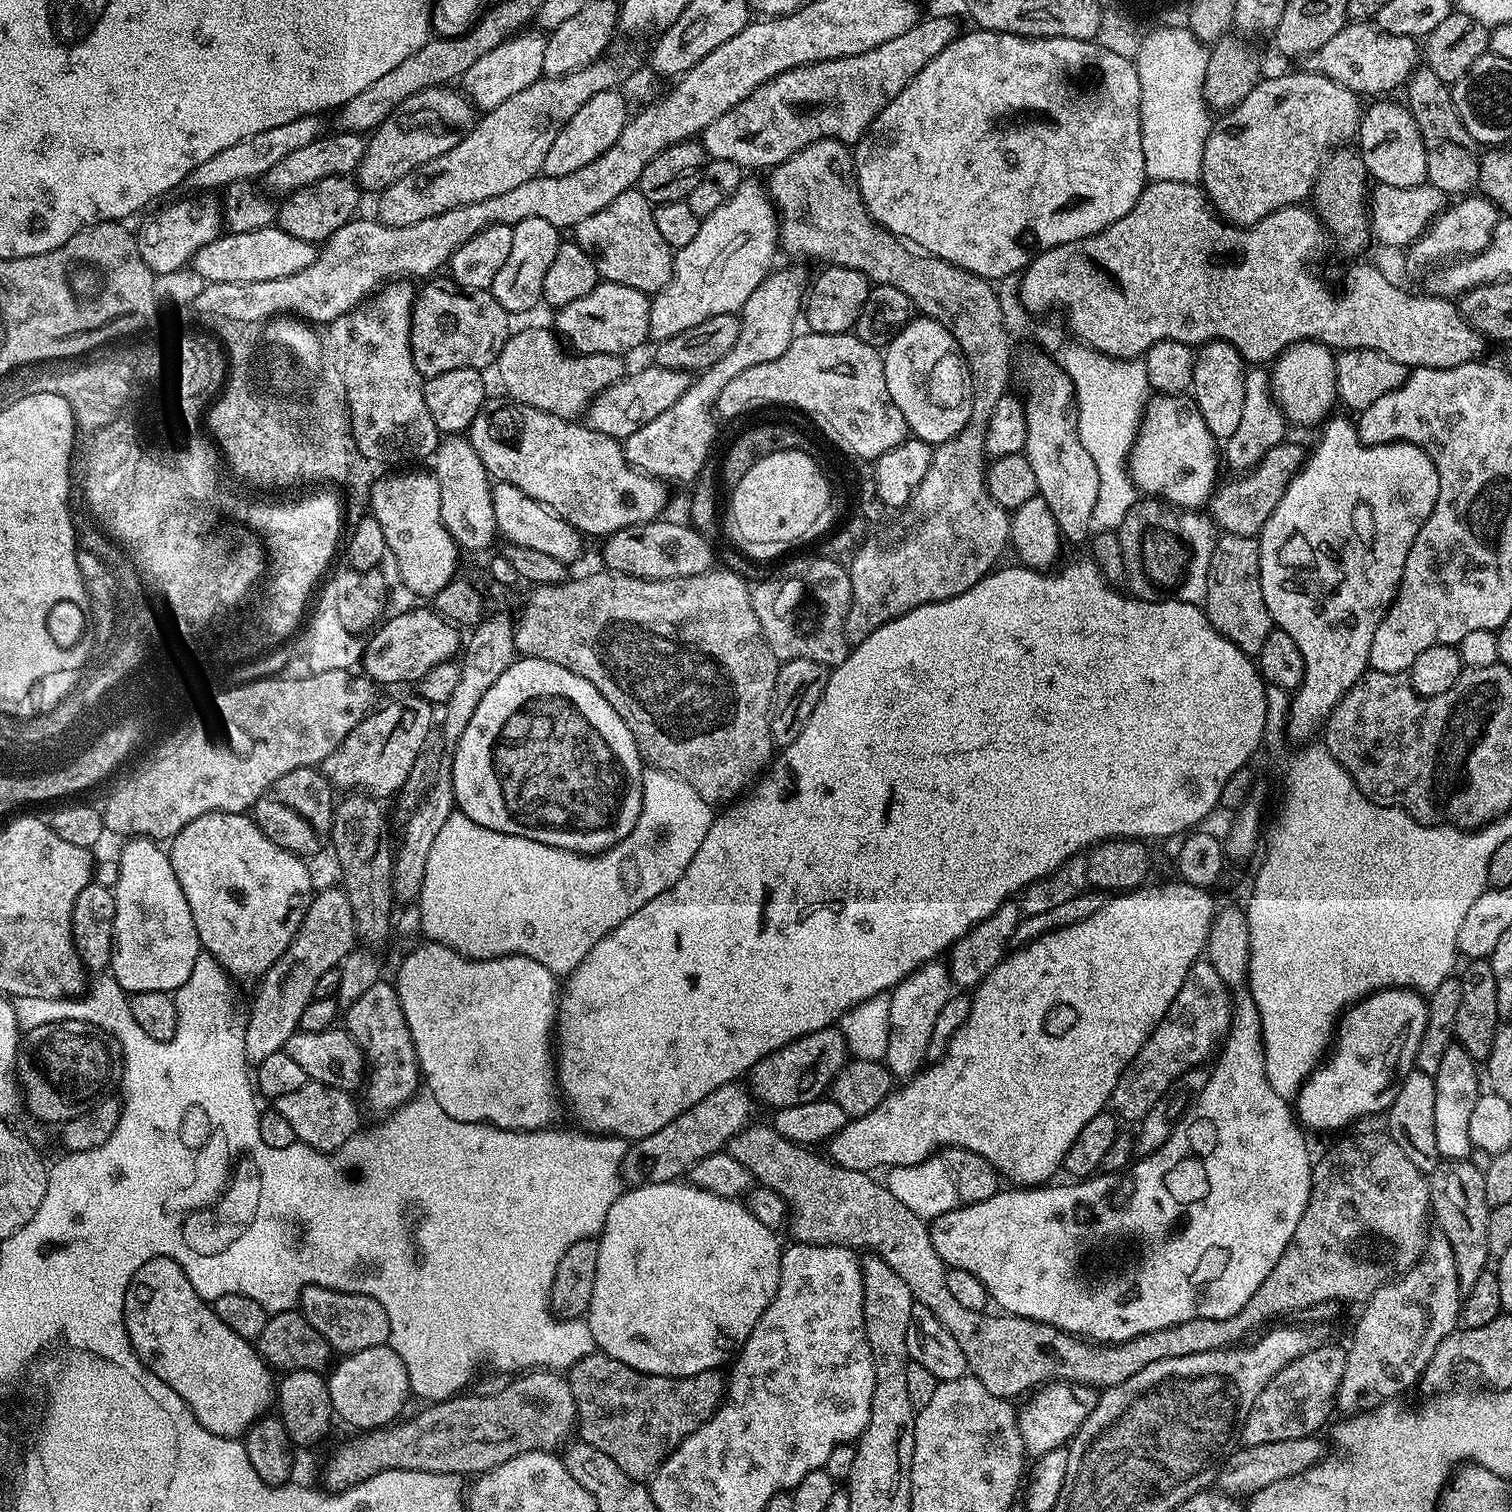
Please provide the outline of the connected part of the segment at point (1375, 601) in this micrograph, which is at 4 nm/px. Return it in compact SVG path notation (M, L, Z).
M1333 415L1319 429L1319 431L1321 430L1321 440L1313 446L1312 452L1310 448L1300 471L1286 486L1278 506L1274 506L1270 518L1266 518L1264 529L1261 530L1258 537L1260 541L1262 598L1266 598L1266 610L1270 610L1273 625L1281 628L1286 634L1290 634L1290 638L1294 638L1294 646L1298 646L1304 663L1304 677L1299 688L1295 689L1294 695L1291 697L1286 717L1287 736L1289 735L1294 740L1304 740L1303 742L1311 741L1315 737L1312 735L1315 732L1317 735L1323 729L1324 722L1334 710L1334 706L1338 706L1340 699L1363 678L1365 672L1369 671L1370 642L1374 642L1374 630L1378 630L1382 618L1396 598L1396 591L1400 589L1400 579L1406 570L1406 558L1410 554L1410 546L1414 546L1414 538L1418 538L1418 530L1422 530L1426 518L1430 518L1430 514L1438 502L1438 486L1440 485L1438 470L1434 466L1434 462L1417 444L1403 442L1366 444L1357 436L1356 424L1353 421L1348 421L1344 416L1335 416Z

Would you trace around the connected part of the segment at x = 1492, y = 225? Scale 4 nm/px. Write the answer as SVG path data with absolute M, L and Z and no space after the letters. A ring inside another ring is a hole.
M1468 194L1449 203L1432 221L1425 231L1406 248L1408 264L1414 271L1420 272L1427 264L1451 262L1465 256L1475 256L1490 242L1496 229L1496 223L1502 219L1502 213L1487 196ZM1435 260L1440 260L1436 261Z

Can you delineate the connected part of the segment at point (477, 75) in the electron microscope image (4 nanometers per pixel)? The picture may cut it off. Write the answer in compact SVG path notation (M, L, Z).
M540 30L536 32L521 31L519 34L503 40L490 54L482 54L470 70L462 78L462 88L470 97L477 109L487 110L506 102L514 94L526 90L526 86L533 84L535 80L544 76L542 66L542 54L544 53L545 33Z

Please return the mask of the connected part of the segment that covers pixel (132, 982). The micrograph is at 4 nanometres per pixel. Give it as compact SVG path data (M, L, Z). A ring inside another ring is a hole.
M132 838L118 854L120 873L114 889L116 894L116 917L114 918L114 934L112 935L112 963L110 975L122 986L125 992L166 992L175 993L186 978L190 978L190 970L194 970L194 962L202 955L198 930L194 926L194 918L190 914L190 906L186 906L186 894L182 894L182 886L178 886L178 878L172 869L169 853L164 852L159 843L151 838Z

